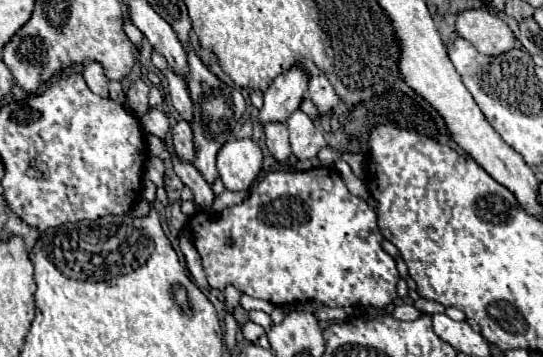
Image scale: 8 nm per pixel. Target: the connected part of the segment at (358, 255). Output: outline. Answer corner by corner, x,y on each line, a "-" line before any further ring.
330,167
299,172
270,171
252,185
252,197
244,203
222,211
216,219
200,211
190,219
190,229
194,233
194,247
202,257
206,279
216,289
234,285
238,291
280,307
318,301
328,307
370,305
384,309
398,297
396,283
400,275
396,261
382,247
384,237
376,225
374,207
350,195
344,181

